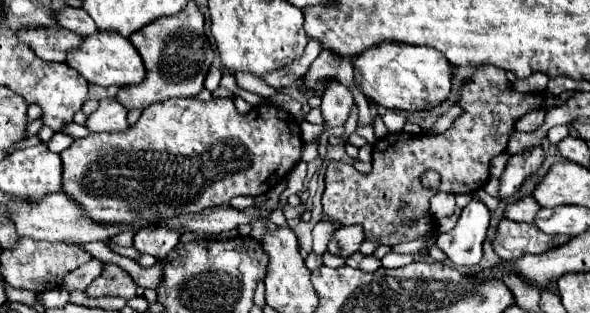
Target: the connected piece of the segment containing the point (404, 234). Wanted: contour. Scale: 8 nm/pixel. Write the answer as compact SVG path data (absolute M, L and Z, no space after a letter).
M482 65L476 67L474 75L468 77L460 91L458 91L458 105L462 107L462 113L454 119L454 125L440 133L440 135L408 135L408 133L390 133L376 141L372 151L372 171L368 175L358 173L352 165L336 163L332 161L326 171L326 191L322 195L324 213L330 217L330 221L338 225L362 225L366 233L366 241L374 241L378 245L396 245L404 241L414 241L418 237L426 237L436 229L434 217L430 213L430 199L436 193L436 189L424 189L418 181L418 177L426 169L434 169L440 173L442 183L438 191L444 193L474 193L480 187L486 185L490 177L490 161L504 153L508 147L508 139L514 133L516 121L530 113L546 107L546 95L542 91L538 93L518 93L512 89L512 83L506 79L506 71L498 69L494 65Z

